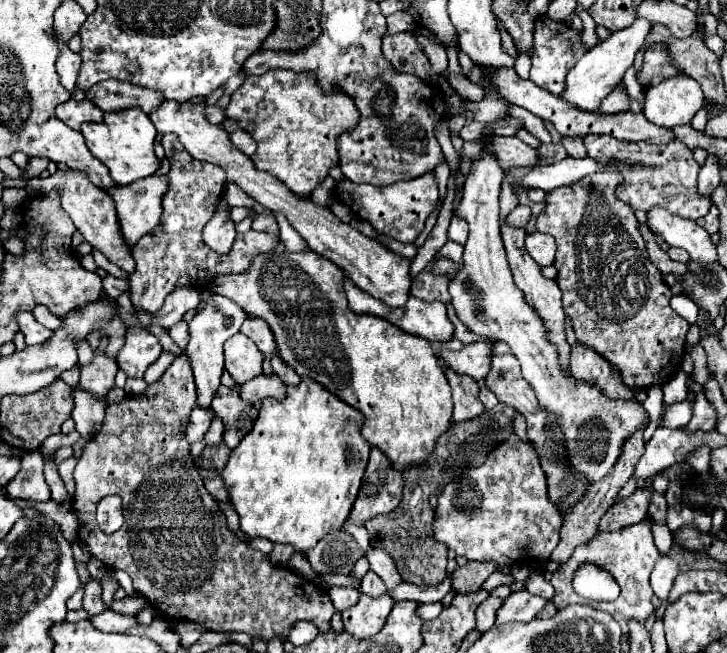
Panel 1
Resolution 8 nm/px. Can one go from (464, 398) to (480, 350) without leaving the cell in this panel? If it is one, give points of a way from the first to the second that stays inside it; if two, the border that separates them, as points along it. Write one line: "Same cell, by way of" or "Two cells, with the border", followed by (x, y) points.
Two cells, with the border (443, 365), (445, 365), (446, 367), (451, 367), (455, 372), (457, 372), (457, 374), (470, 375), (470, 377), (477, 379), (479, 382)

